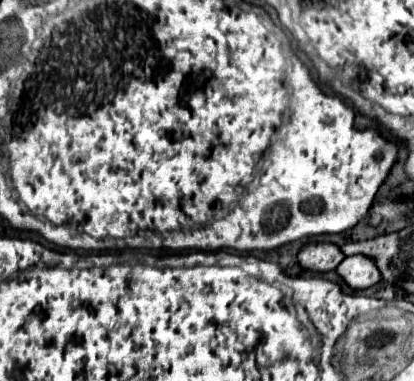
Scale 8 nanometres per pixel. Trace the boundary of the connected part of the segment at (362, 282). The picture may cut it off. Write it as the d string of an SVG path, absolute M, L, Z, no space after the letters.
M350 255L336 267L336 271L354 289L366 289L380 281L378 265L374 265L372 257Z

